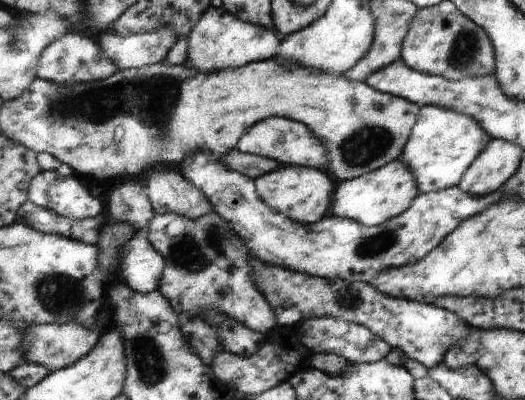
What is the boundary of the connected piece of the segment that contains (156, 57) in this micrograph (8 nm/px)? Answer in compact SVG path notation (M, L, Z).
M173 27L128 36L121 36L111 29L103 32L99 47L114 60L120 71L163 62L177 41Z

